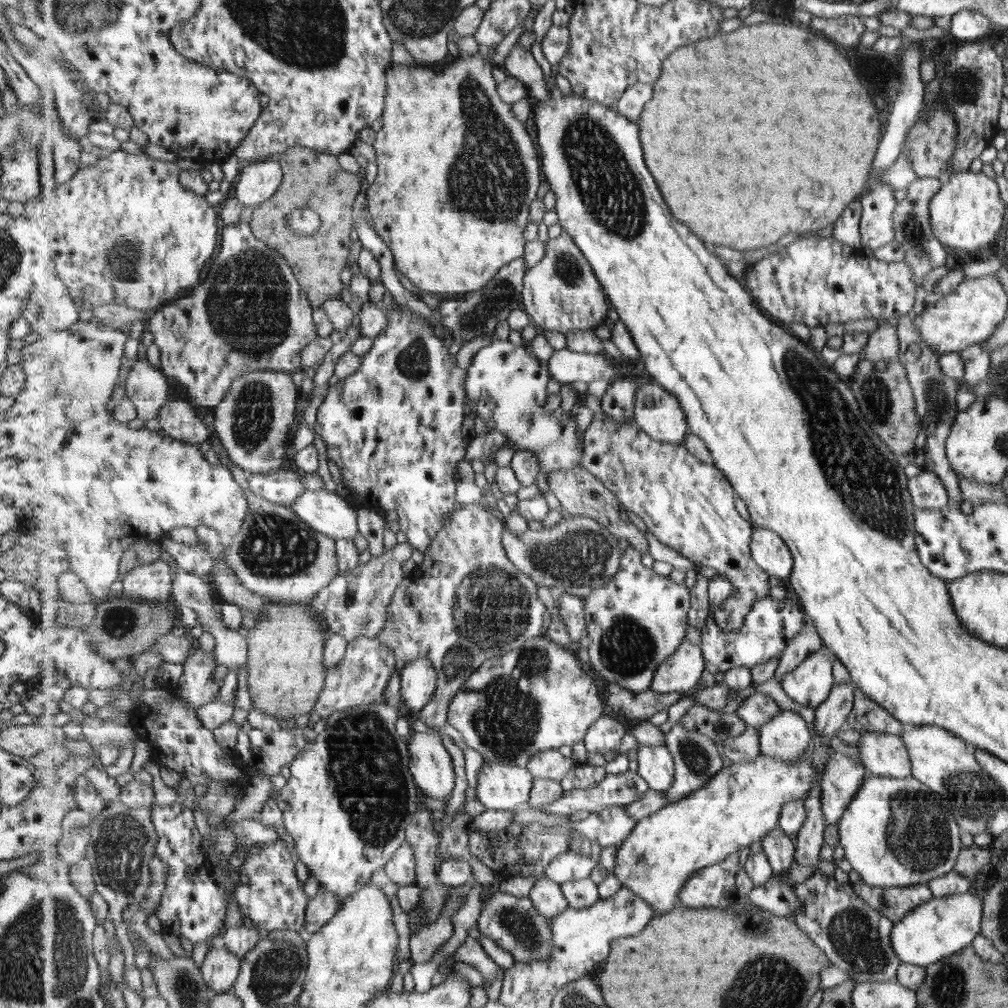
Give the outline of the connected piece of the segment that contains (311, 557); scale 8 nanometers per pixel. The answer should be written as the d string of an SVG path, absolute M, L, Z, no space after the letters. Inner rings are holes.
M231 462L230 465L224 470L227 475L233 477L235 482L238 482L244 490L246 494L249 510L247 516L245 517L244 523L242 524L242 529L234 536L233 542L231 543L231 548L225 558L228 564L226 568L235 569L236 575L241 579L241 582L249 589L252 590L256 595L262 596L267 600L267 602L273 603L285 603L285 604L309 604L316 596L320 590L326 588L327 585L330 584L337 576L338 572L340 572L340 562L337 558L337 541L334 538L328 537L326 534L321 532L315 532L314 528L311 524L307 524L300 516L296 515L296 512L290 510L290 507L286 507L271 501L268 501L266 498L255 494L250 487L248 478L251 473L244 468L241 468L235 462Z

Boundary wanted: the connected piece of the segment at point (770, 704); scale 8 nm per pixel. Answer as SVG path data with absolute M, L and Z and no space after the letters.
M755 693L748 696L736 710L736 713L747 723L760 729L766 722L769 722L773 717L778 715L779 704L762 693Z

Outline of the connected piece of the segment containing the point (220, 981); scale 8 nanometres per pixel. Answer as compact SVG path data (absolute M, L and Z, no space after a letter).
M223 943L207 950L201 965L202 973L215 994L233 991L240 975L242 960Z

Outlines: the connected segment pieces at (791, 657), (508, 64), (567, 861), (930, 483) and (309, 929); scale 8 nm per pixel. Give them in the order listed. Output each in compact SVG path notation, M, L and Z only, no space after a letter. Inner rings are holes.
M806 619L803 630L788 644L788 649L782 654L774 678L781 683L787 672L795 670L809 655L824 647L823 639L815 623Z
M516 44L505 58L504 66L507 75L517 77L526 84L543 79L543 74L545 74L541 66L537 64L537 60L533 58L531 50Z
M570 850L558 856L546 868L545 877L562 886L565 880L590 878L591 870L597 865L599 862L592 859L591 853Z
M921 470L916 476L907 481L911 498L914 499L915 508L927 510L941 509L948 502L946 490L941 481L932 472Z
M323 890L319 892L314 899L311 899L306 910L305 933L302 937L307 937L321 930L338 912L341 902L337 894Z

